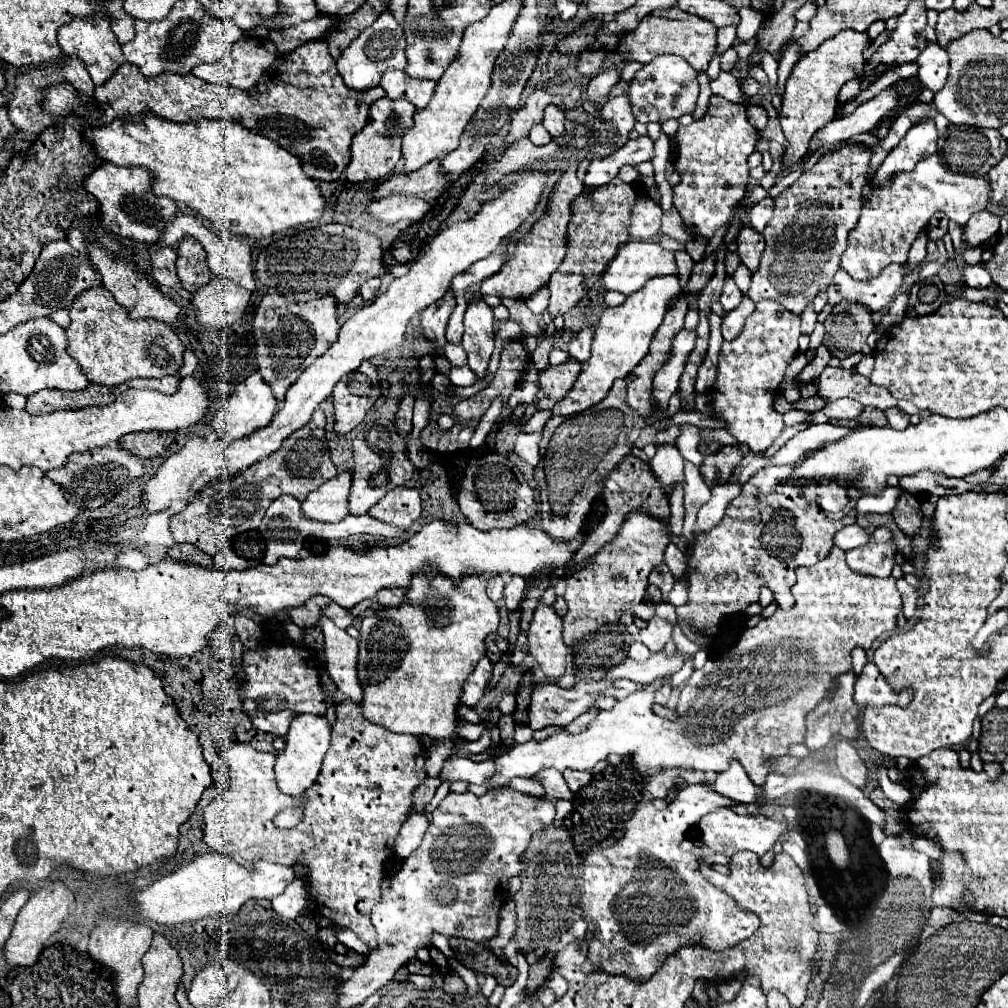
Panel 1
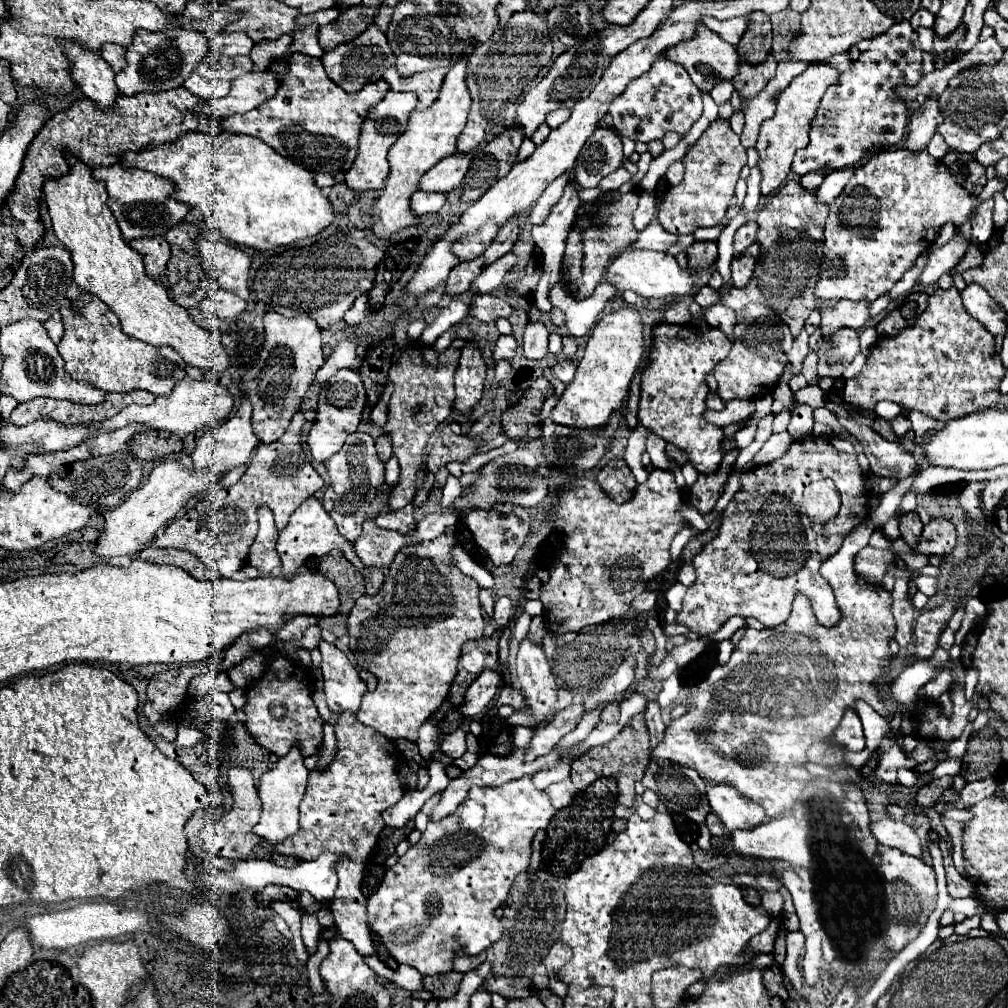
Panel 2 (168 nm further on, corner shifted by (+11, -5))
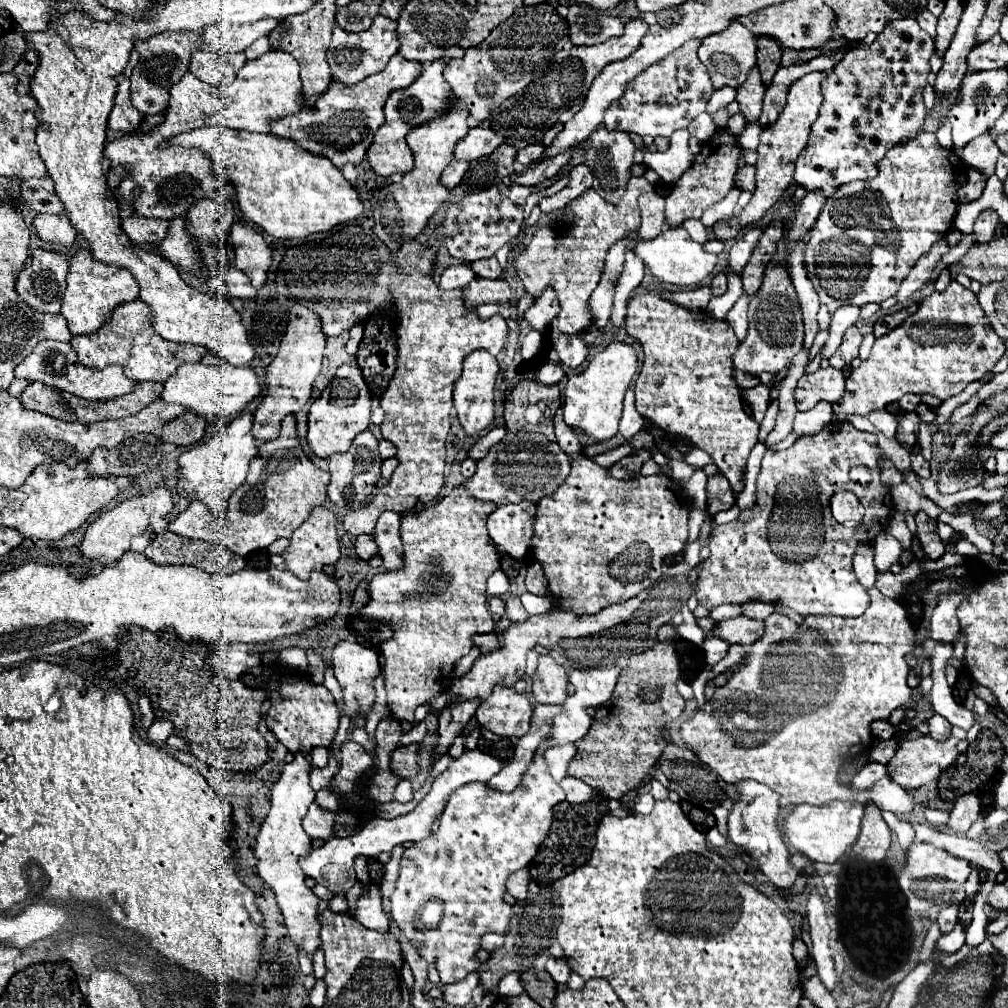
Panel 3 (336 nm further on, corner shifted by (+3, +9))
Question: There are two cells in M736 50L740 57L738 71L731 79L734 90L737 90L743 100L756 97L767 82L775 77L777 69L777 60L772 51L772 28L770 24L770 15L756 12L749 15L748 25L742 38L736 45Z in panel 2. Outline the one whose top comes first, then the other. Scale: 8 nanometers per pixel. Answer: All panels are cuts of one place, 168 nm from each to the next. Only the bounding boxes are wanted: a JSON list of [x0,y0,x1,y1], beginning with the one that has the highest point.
[[736,12,772,64],[731,51,777,100]]

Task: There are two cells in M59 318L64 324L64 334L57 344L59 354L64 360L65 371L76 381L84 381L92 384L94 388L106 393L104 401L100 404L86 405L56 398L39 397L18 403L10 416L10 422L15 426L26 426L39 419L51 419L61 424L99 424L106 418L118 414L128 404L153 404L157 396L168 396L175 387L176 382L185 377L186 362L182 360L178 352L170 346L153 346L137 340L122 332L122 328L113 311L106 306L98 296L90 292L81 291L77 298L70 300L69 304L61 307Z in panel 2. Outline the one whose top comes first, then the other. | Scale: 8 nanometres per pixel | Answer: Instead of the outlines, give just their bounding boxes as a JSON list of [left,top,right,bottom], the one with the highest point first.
[[57,291,186,396],[10,389,155,426]]

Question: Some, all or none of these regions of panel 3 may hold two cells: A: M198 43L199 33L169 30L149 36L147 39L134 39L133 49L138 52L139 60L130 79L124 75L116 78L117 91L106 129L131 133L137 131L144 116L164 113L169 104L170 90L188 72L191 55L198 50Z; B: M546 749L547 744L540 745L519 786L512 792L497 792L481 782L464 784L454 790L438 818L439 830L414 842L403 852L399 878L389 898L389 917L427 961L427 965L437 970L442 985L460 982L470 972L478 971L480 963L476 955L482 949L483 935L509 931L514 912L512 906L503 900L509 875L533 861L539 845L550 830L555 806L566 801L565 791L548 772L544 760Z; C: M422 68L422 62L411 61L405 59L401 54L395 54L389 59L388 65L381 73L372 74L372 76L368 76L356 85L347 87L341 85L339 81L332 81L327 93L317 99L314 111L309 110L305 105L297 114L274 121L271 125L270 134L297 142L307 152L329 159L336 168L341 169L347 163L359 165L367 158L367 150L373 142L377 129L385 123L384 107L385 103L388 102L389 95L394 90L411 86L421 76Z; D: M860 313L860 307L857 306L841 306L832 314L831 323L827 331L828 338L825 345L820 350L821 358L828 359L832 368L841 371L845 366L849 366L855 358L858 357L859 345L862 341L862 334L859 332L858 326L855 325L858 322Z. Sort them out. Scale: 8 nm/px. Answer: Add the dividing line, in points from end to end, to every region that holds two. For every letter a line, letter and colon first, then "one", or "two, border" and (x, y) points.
A: two, border (130, 79), (130, 104), (144, 115)
B: one
C: one
D: two, border (854, 325), (851, 325), (844, 332), (838, 348), (827, 358)

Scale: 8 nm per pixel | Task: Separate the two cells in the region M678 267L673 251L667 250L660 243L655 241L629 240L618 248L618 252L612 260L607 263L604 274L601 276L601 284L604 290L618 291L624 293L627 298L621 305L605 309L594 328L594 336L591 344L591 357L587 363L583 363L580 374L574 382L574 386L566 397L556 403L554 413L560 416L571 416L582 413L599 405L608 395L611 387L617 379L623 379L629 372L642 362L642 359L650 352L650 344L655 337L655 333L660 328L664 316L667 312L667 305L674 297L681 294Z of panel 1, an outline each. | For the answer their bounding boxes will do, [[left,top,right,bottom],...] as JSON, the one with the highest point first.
[[600,240,679,296],[554,277,681,416]]

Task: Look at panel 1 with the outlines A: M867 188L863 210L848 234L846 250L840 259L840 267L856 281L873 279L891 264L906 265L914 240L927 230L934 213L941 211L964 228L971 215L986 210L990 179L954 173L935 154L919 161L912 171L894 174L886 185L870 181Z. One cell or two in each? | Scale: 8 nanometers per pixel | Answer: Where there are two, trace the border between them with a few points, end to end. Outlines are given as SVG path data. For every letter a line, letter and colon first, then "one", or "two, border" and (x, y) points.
A: one

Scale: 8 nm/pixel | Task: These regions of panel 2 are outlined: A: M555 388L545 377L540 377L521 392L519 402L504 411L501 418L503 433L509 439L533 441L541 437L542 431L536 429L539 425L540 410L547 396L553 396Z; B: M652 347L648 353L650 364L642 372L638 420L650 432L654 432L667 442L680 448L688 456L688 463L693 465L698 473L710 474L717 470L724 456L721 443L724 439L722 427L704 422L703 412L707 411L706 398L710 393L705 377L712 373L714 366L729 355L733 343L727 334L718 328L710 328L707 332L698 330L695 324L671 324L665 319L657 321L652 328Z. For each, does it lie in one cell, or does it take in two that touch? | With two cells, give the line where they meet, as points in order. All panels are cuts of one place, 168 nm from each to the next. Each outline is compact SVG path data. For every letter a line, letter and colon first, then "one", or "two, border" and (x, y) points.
A: one
B: one

